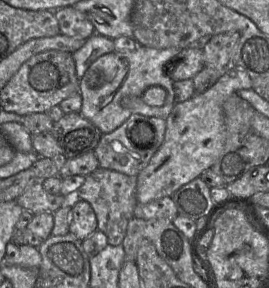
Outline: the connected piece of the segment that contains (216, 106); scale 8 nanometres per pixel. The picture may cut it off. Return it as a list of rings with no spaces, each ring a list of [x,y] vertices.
[[[231,65],[210,88],[202,93],[195,93],[186,101],[175,103],[165,119],[163,143],[137,175],[138,203],[146,204],[163,197],[171,197],[180,187],[200,177],[203,171],[215,164],[226,139],[223,103],[231,94],[242,89],[253,89],[253,82],[245,70]]]

